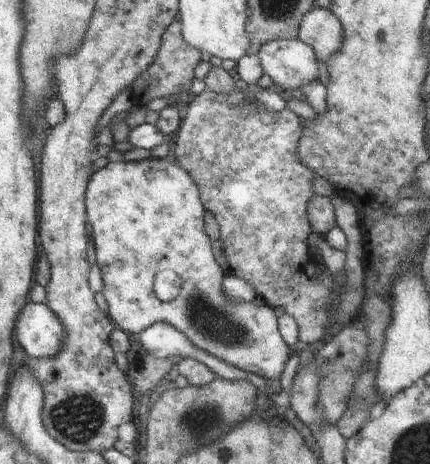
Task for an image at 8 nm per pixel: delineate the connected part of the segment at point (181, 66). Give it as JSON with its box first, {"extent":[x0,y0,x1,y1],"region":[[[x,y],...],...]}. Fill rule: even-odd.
{"extent":[132,23,202,106],"region":[[[173,23],[162,35],[162,42],[156,58],[146,67],[146,70],[137,76],[132,83],[132,98],[134,106],[147,106],[150,98],[176,98],[180,94],[188,94],[192,80],[195,77],[196,65],[201,61],[202,54],[196,47],[191,47],[183,37],[182,24]]]}

